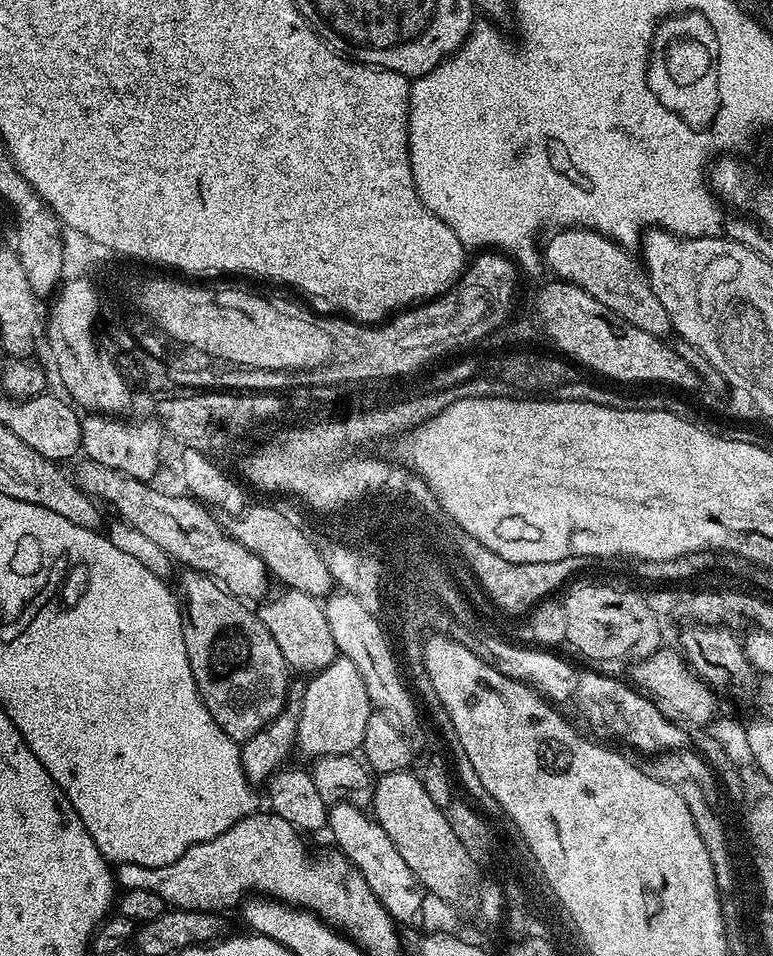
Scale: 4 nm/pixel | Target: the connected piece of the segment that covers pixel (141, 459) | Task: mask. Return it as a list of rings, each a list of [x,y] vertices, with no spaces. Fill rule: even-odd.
[[[107,414],[85,415],[80,421],[83,455],[94,462],[102,462],[102,466],[110,466],[110,470],[122,470],[122,474],[152,478],[160,468],[160,452],[165,447],[161,425],[152,418],[136,420],[133,424],[127,424],[126,421],[127,419],[113,418]]]

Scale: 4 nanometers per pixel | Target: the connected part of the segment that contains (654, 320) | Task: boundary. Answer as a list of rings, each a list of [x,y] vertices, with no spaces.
[[[561,228],[551,233],[548,245],[543,245],[542,260],[553,277],[578,285],[591,297],[597,298],[607,309],[613,310],[623,321],[646,334],[666,340],[673,335],[672,323],[665,306],[650,286],[648,273],[641,261],[609,236],[592,232],[589,228]]]

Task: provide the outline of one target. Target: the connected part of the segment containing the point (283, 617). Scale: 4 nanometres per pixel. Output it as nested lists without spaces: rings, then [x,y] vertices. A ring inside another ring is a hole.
[[[294,588],[280,591],[282,592],[276,597],[273,595],[259,605],[258,615],[262,624],[269,630],[270,637],[277,642],[282,657],[293,673],[315,674],[322,671],[326,666],[330,666],[330,662],[336,660],[338,653],[334,634],[330,634],[330,622],[326,622],[321,601]]]

